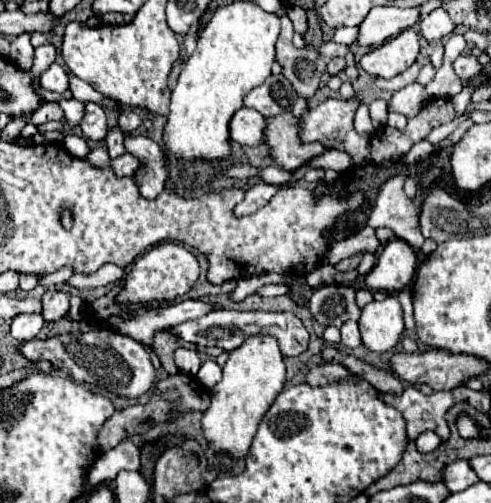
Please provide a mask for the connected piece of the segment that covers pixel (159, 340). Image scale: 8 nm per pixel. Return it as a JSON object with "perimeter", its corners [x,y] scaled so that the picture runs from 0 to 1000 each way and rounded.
{"perimeter":[[[330,654],[330,658],[314,662],[314,670],[310,670],[310,694],[314,694],[314,702],[322,706],[330,730],[334,730],[346,746],[363,742],[363,734],[358,734],[358,726],[354,726],[354,710],[350,710],[363,690],[393,694],[395,686],[371,678],[363,666],[346,662],[342,654]]]}

